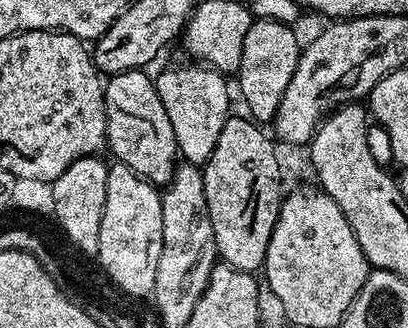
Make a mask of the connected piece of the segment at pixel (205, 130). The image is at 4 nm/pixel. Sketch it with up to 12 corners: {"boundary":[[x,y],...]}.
{"boundary":[[201,62],[153,82],[179,157],[202,166],[232,115],[227,77]]}

